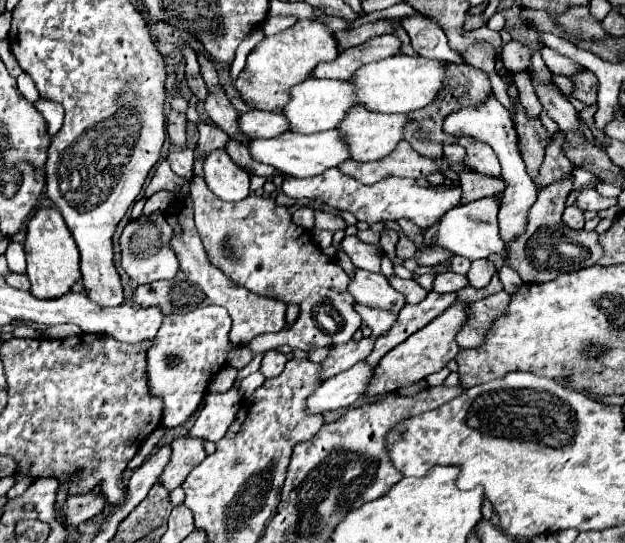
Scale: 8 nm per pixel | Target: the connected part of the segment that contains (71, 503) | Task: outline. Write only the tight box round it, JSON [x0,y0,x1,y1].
[65,492,107,526]

